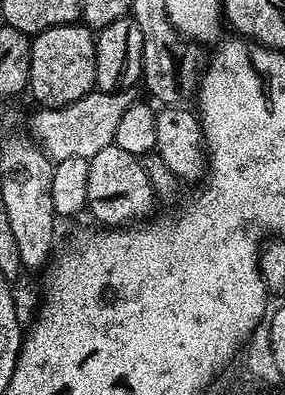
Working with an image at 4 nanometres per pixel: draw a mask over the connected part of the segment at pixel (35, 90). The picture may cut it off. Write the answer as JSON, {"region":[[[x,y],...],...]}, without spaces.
{"region":[[[80,22],[40,31],[30,45],[28,94],[38,99],[42,108],[66,107],[71,101],[89,95],[97,82],[97,40],[94,32]]]}

